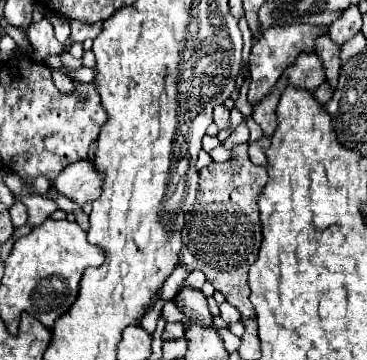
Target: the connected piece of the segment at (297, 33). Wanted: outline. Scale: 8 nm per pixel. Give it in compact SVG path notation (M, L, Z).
M293 23L293 25L277 25L277 27L269 27L265 31L265 35L255 41L253 49L251 49L251 57L249 57L249 67L251 67L251 85L249 85L249 93L247 93L247 101L253 107L257 101L261 101L261 97L265 97L271 87L277 83L277 79L281 77L281 73L295 61L295 57L301 51L311 51L315 45L315 37L327 33L327 27L317 27L317 25L305 25L305 23Z

